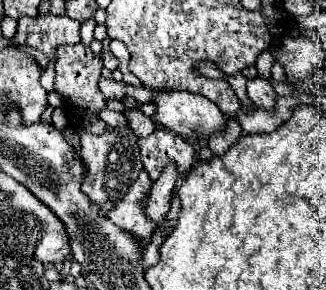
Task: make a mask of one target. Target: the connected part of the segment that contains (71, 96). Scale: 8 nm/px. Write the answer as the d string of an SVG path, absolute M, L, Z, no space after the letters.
M82 44L74 46L60 46L56 50L58 62L56 62L56 92L62 94L68 102L70 108L74 108L74 120L78 126L88 128L88 132L102 134L106 130L106 124L98 118L98 110L106 106L104 96L98 90L98 80L100 80L100 70L102 70L102 58L100 54L94 54L90 48Z

